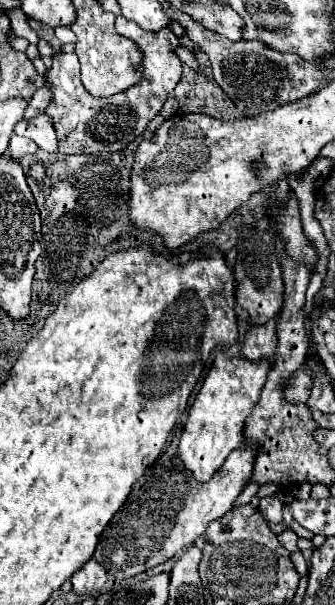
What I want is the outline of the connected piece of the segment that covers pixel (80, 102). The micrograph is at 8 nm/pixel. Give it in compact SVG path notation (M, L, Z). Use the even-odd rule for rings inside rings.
M116 16L116 30L132 38L146 54L142 66L142 82L132 86L130 90L124 90L122 94L110 96L110 98L92 98L86 88L80 82L80 64L78 56L60 52L54 56L52 68L46 72L50 84L54 90L58 90L52 96L50 106L46 108L46 114L52 116L52 122L58 132L58 150L62 154L134 154L138 142L136 138L142 136L146 130L148 122L162 110L166 96L174 90L174 86L180 80L182 74L182 62L176 56L176 48L180 46L178 36L170 30L170 26L164 26L158 32L148 32L142 30L138 24L126 20L124 16ZM58 96L58 98L56 98ZM76 146L86 146L86 148L76 148Z

